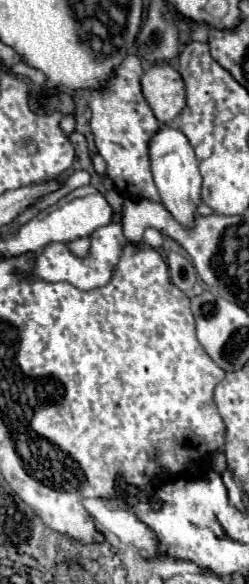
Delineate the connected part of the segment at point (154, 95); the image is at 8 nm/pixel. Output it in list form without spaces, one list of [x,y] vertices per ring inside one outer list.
[[[168,63],[154,65],[142,75],[142,93],[162,123],[172,123],[186,105],[184,81]]]

